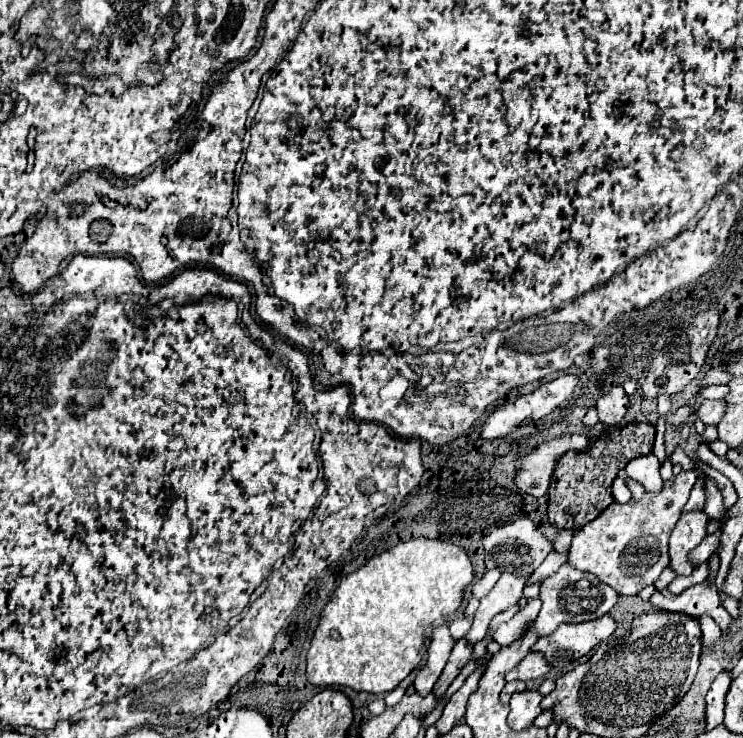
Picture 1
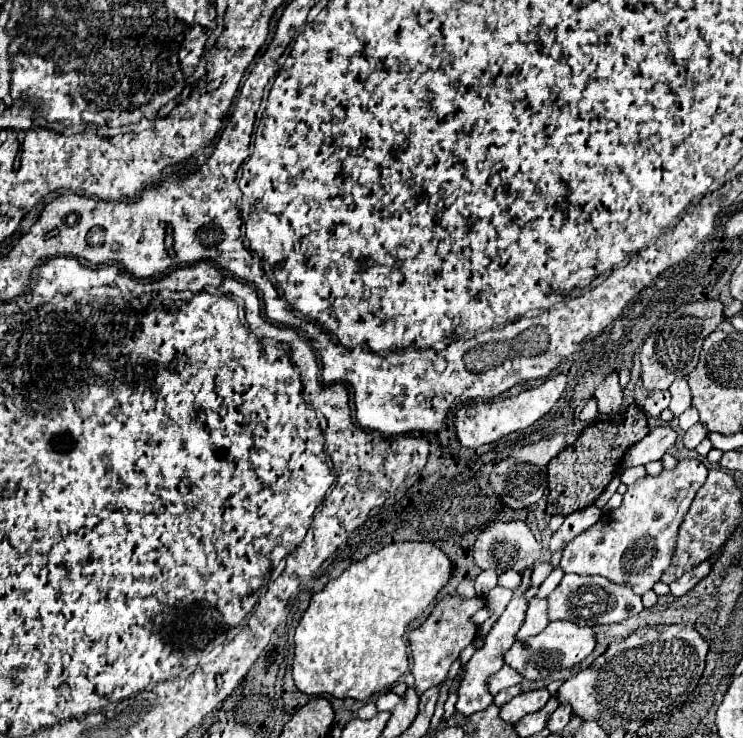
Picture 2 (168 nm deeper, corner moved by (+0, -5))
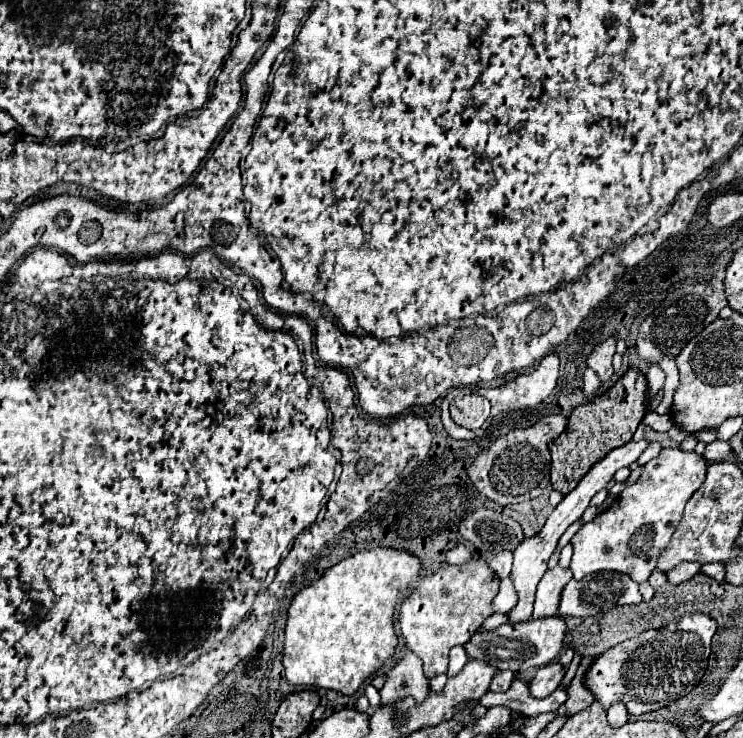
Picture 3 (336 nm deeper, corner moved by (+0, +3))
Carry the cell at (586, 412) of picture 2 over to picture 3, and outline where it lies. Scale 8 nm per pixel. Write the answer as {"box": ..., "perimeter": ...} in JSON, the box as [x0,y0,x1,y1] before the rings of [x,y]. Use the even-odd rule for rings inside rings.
{"box":[583,368,601,398],"perimeter":[[[587,368],[583,380],[585,380],[585,390],[583,390],[583,394],[585,394],[587,398],[593,398],[593,396],[599,392],[599,388],[601,388],[601,382],[599,382],[597,374],[595,374],[591,368]]]}

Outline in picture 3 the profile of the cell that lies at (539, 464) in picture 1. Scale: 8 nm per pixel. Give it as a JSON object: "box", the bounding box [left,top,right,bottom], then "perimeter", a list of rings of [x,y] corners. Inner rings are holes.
{"box":[469,414,567,506],"perimeter":[[[557,414],[547,416],[529,428],[519,428],[509,432],[507,436],[499,436],[489,446],[489,450],[477,456],[477,460],[469,468],[469,476],[477,486],[477,490],[501,506],[537,498],[549,482],[549,466],[551,466],[549,442],[553,442],[565,430],[565,426],[567,418]]]}

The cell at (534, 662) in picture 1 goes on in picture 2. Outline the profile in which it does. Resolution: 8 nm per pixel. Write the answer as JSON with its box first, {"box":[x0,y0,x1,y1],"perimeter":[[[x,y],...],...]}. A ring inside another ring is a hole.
{"box":[487,664,523,696],"perimeter":[[[503,664],[497,674],[493,674],[493,676],[487,678],[487,690],[495,696],[499,690],[509,688],[509,686],[513,686],[513,684],[519,684],[521,680],[523,680],[521,674],[513,672],[513,668],[509,668],[507,664]]]}

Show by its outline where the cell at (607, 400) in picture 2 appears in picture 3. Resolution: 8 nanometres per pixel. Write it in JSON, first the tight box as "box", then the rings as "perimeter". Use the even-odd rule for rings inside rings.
{"box":[587,338,615,384],"perimeter":[[[609,338],[605,340],[603,344],[599,344],[587,358],[587,364],[589,368],[595,370],[595,374],[599,376],[599,380],[603,384],[607,384],[611,378],[613,378],[613,354],[615,354],[615,340]]]}

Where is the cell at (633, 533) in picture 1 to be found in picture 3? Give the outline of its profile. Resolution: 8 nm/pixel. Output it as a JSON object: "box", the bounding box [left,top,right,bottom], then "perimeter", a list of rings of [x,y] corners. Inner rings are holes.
{"box":[571,448,707,582],"perimeter":[[[663,448],[657,458],[643,466],[639,480],[627,486],[619,498],[611,504],[611,508],[603,510],[595,520],[583,524],[581,530],[571,538],[573,558],[571,558],[571,572],[577,580],[591,572],[599,570],[613,570],[631,576],[635,582],[645,582],[657,566],[657,558],[661,556],[663,548],[667,548],[677,524],[683,518],[683,508],[693,492],[703,484],[707,472],[707,462],[697,452],[685,452],[681,448]]]}

